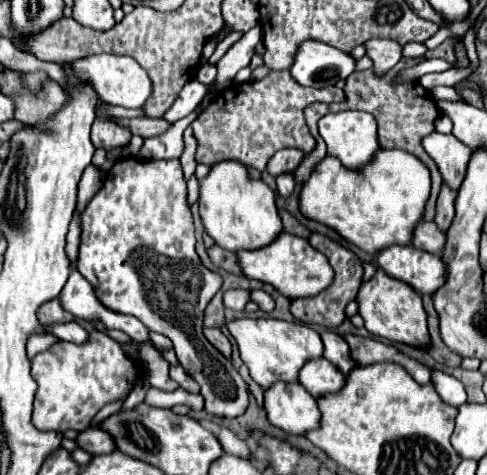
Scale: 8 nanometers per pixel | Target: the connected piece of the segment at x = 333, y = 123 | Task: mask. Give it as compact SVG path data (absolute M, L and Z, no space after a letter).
M346 110L346 112L336 112L336 114L326 114L318 122L320 136L324 138L328 146L328 156L338 158L346 168L350 170L360 170L366 164L370 164L380 150L378 142L378 124L372 114L368 112L356 112L356 110Z

